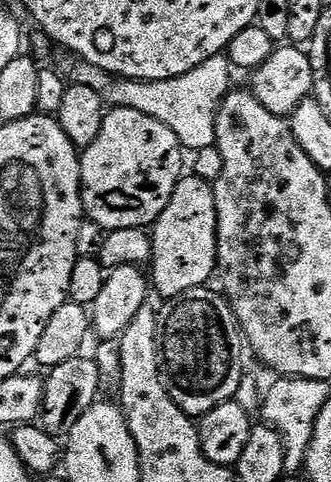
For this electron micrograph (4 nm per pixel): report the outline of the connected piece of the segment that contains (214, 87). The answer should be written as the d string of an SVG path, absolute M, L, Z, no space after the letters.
M228 57L208 58L203 64L191 68L191 72L183 72L183 76L150 82L119 78L103 68L95 68L89 62L78 61L76 65L71 78L72 85L95 88L95 92L99 92L99 96L105 101L106 107L118 110L131 108L135 112L143 112L143 116L159 120L159 124L167 124L167 128L175 132L182 147L189 152L196 152L216 143L217 110L221 107L225 95L231 90L231 85L229 86L231 67Z

